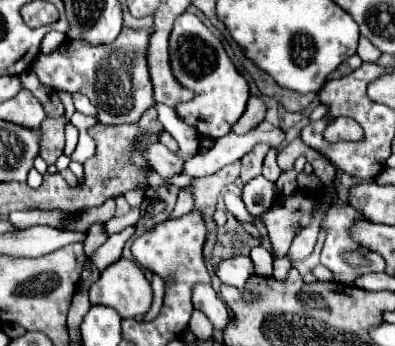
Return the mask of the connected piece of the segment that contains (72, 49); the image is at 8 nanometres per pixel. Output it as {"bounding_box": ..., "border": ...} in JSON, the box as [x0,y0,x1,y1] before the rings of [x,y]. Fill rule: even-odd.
{"bounding_box":[32,28,154,124],"border":[[[122,28],[118,38],[110,44],[92,44],[86,40],[66,40],[52,54],[38,54],[32,70],[40,82],[56,92],[84,94],[98,110],[102,124],[138,122],[140,116],[154,104],[154,90],[148,72],[148,42],[154,32],[150,28]]]}

